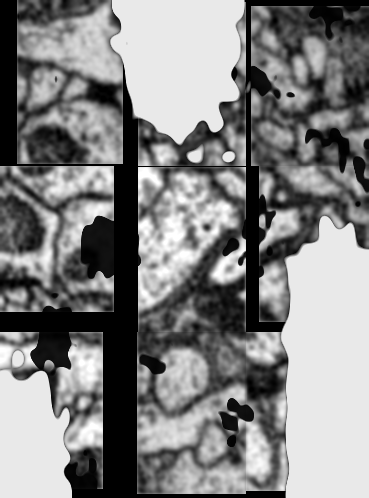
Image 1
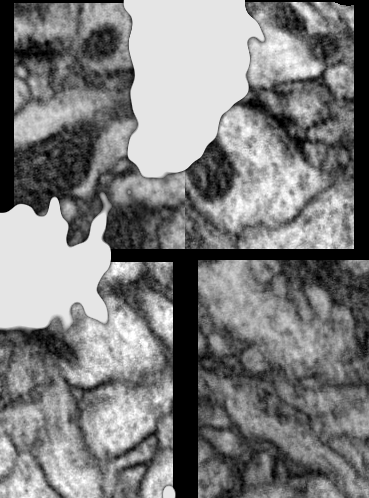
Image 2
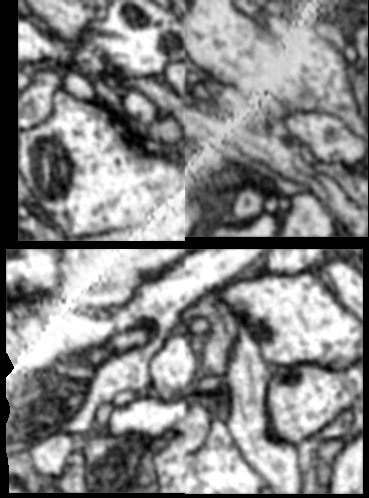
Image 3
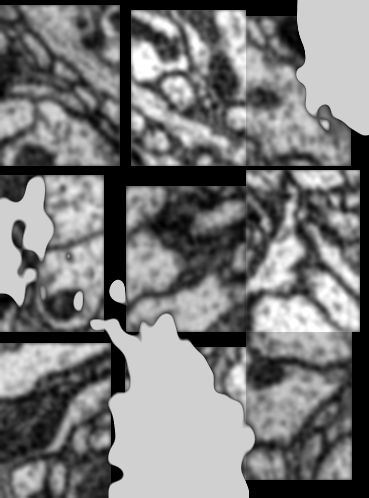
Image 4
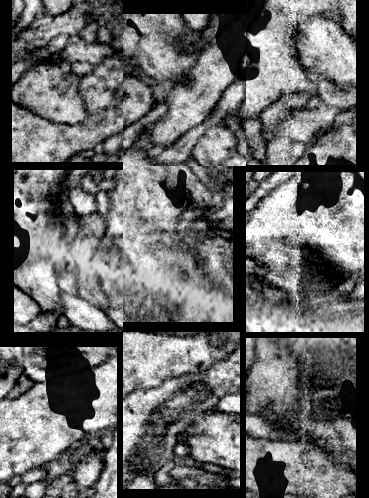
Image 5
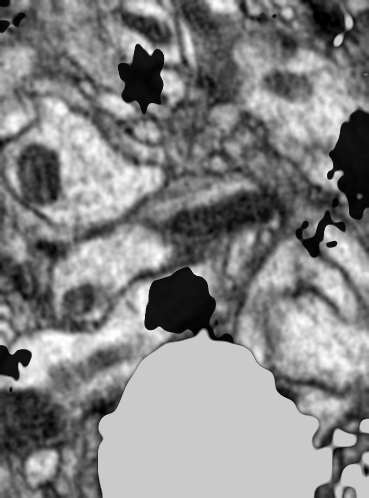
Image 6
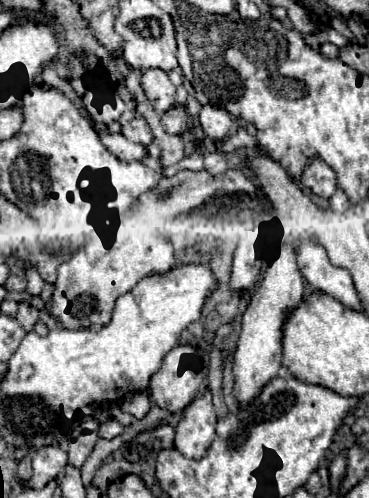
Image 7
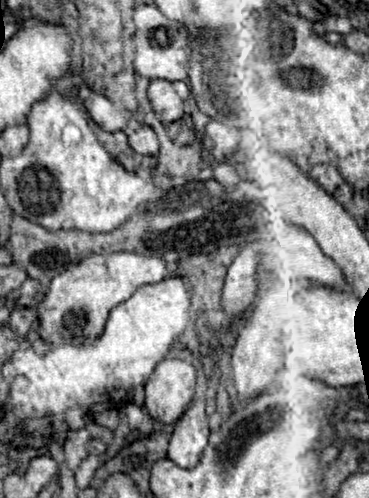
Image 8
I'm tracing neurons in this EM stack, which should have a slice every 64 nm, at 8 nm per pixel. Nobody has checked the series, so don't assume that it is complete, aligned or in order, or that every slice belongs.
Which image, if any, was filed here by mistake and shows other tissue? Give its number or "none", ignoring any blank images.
5

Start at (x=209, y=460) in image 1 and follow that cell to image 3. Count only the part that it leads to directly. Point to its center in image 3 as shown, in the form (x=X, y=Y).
(x=194, y=426)

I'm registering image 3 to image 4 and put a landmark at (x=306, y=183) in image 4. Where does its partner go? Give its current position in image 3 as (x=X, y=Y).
(x=319, y=159)

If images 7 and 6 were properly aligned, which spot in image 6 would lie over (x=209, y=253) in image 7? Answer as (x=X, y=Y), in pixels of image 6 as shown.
(x=202, y=255)

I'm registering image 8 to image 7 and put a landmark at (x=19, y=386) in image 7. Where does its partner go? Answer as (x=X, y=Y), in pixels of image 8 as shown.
(x=12, y=397)

